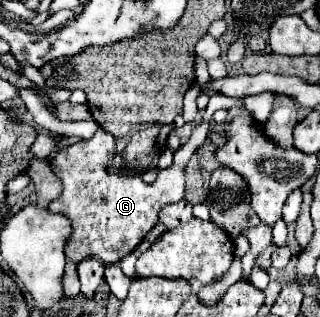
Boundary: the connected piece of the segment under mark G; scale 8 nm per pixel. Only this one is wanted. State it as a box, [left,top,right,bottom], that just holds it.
[48,124,208,264]

